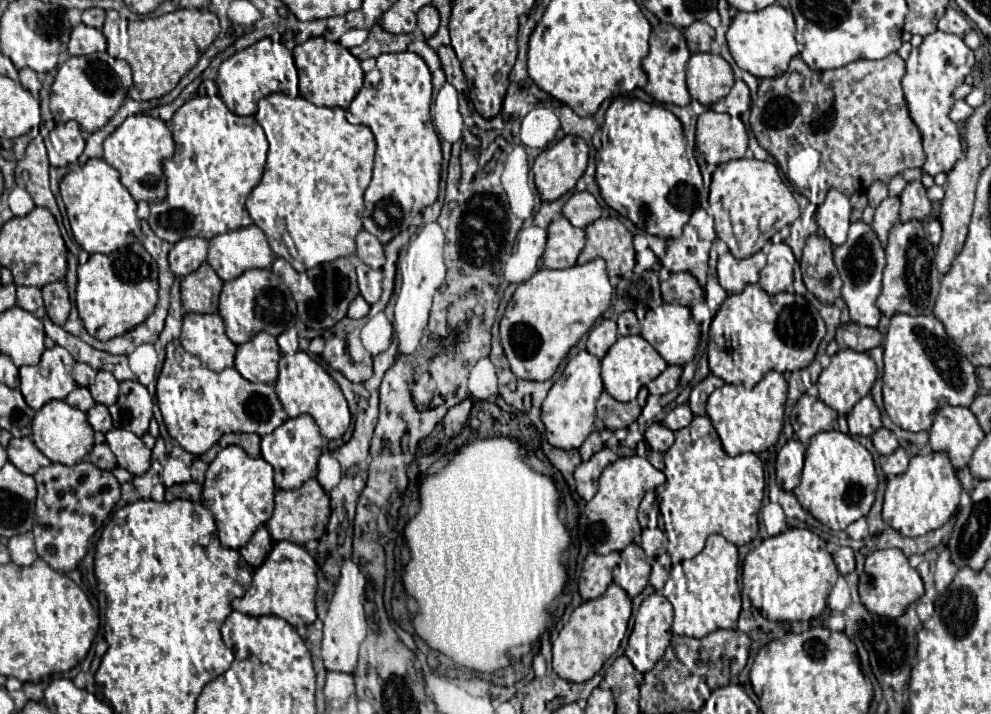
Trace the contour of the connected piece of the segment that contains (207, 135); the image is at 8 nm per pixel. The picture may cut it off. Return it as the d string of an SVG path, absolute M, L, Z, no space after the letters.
M195 96L187 100L171 120L171 132L175 140L173 158L163 162L163 174L167 178L167 196L161 202L149 202L149 218L147 224L151 230L171 244L199 236L211 240L217 234L225 234L229 230L237 230L253 224L249 212L245 210L245 200L251 190L259 184L267 158L267 138L263 128L259 128L253 116L237 116L227 110L225 102L219 96Z

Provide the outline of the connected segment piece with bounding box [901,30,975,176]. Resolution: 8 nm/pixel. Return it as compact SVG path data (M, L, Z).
M941 30L925 36L921 46L913 48L907 60L907 72L901 84L911 120L915 122L915 126L923 136L923 150L925 150L923 170L931 176L939 172L949 172L963 152L959 128L955 122L949 120L947 114L955 102L951 92L965 82L965 76L971 72L973 64L975 64L973 50L963 42L963 38Z

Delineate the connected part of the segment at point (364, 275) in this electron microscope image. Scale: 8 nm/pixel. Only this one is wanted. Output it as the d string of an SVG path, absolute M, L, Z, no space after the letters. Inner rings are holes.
M359 264L359 266L357 266L357 278L359 278L361 296L363 296L369 304L375 304L375 302L381 298L383 272L381 272L381 270L367 268L367 264Z

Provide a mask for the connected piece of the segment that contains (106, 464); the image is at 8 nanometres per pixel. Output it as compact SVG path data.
M95 444L93 450L89 452L89 460L101 470L113 470L117 466L115 454L111 452L111 448L107 444Z

